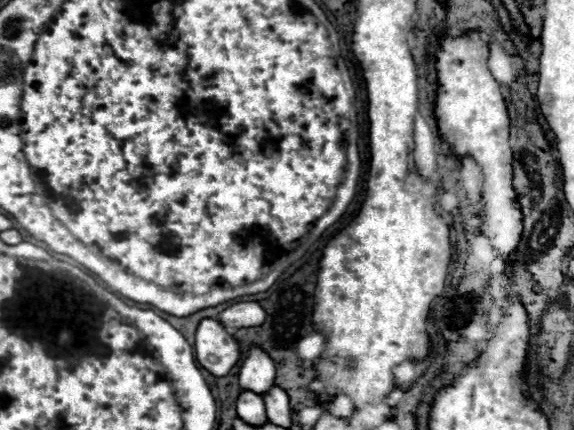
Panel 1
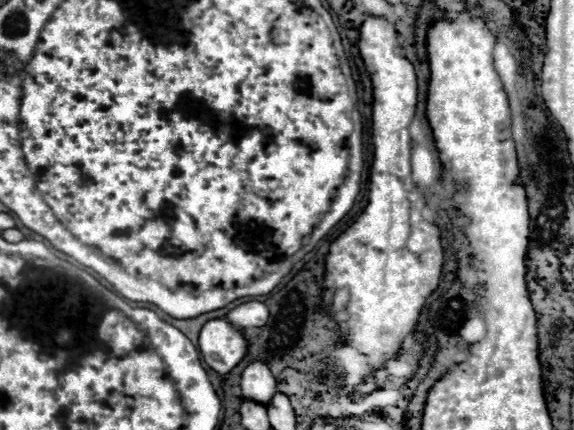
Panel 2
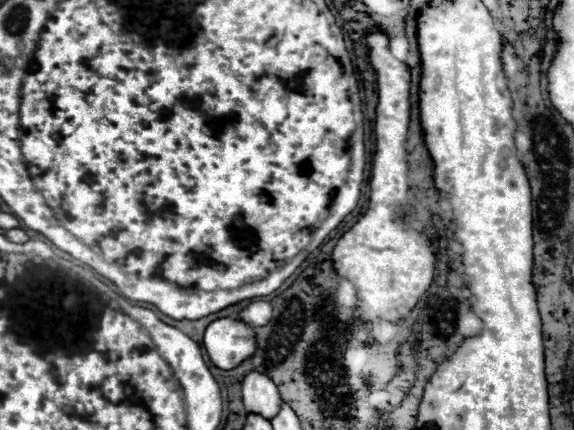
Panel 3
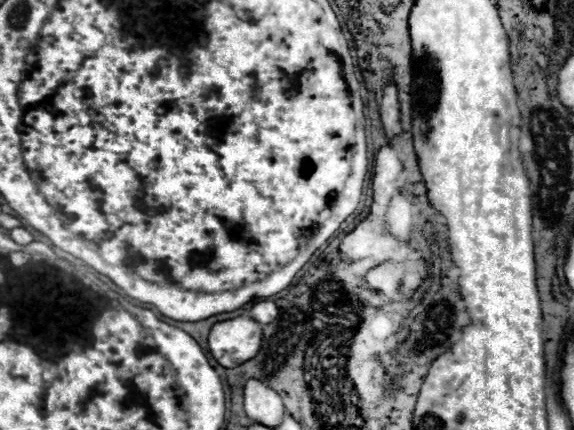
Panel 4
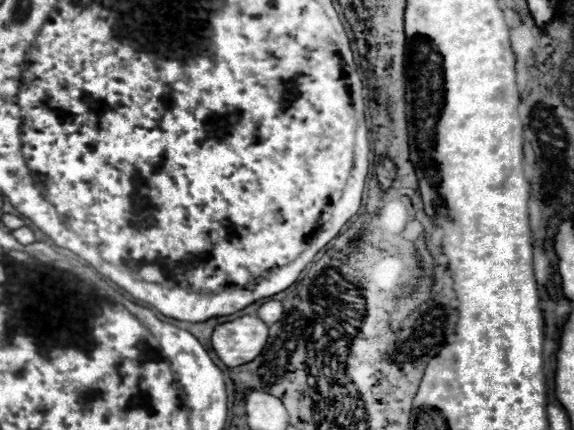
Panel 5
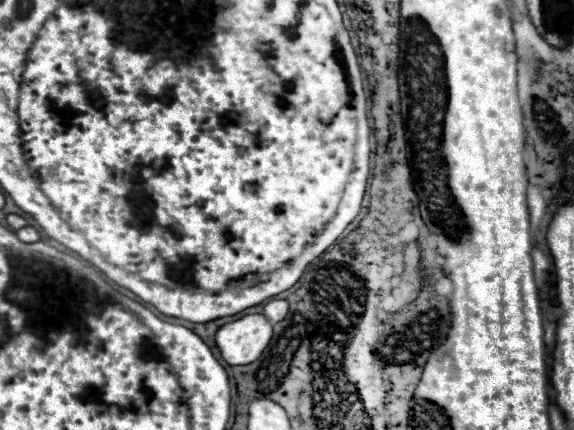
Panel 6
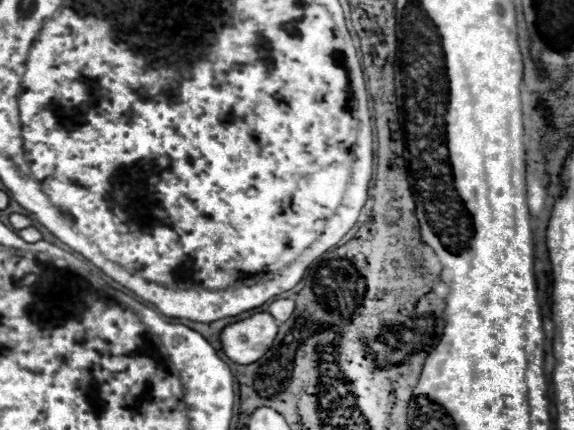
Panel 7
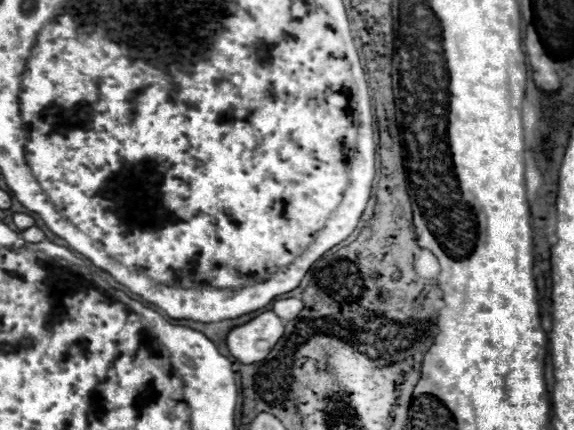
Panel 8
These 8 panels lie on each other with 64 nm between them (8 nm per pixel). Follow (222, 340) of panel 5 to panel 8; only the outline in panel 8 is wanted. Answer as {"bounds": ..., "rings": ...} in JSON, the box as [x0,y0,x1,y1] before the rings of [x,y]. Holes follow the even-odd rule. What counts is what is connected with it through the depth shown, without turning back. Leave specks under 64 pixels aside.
{"bounds":[226,310,284,364],"rings":[[[268,310],[242,326],[234,326],[226,336],[226,346],[240,364],[254,364],[268,356],[282,334],[284,322]]]}

